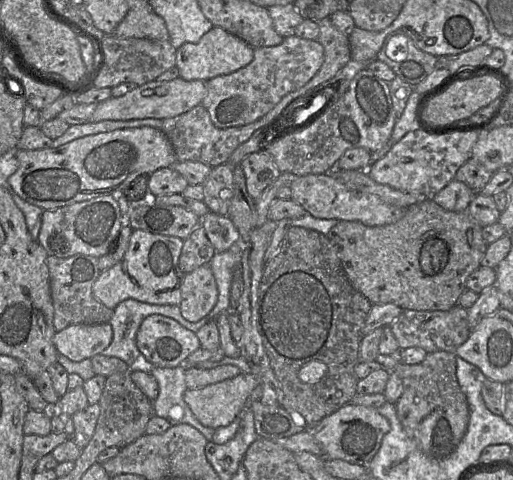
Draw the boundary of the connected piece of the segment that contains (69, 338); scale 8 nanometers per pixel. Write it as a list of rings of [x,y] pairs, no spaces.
[[[109,323],[76,324],[57,331],[53,343],[60,355],[78,362],[101,354],[112,338],[113,329]]]

